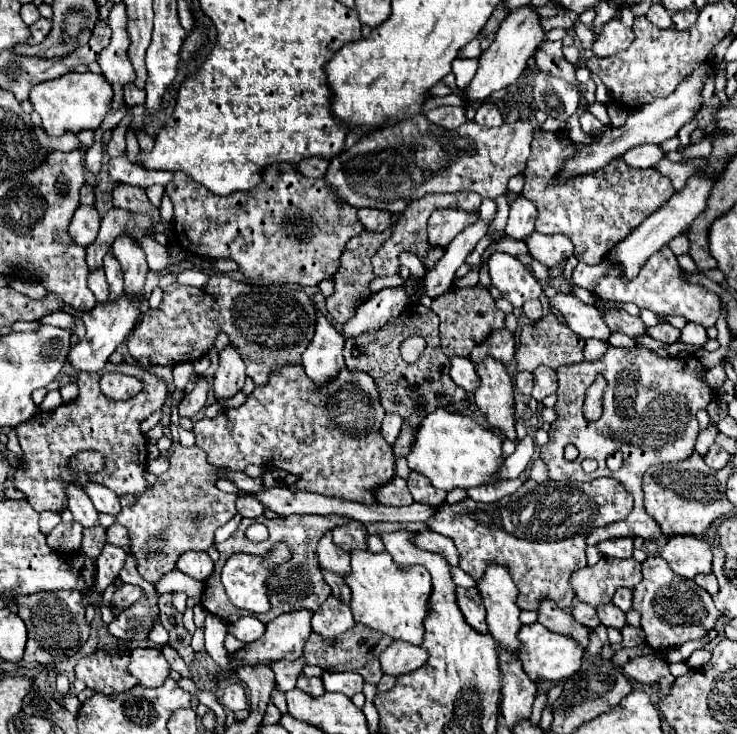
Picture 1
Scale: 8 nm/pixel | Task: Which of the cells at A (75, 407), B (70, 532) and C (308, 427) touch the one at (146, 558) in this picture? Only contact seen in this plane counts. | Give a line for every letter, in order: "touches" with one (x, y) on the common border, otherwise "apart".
A: touches (142, 492)
B: apart
C: touches (206, 457)

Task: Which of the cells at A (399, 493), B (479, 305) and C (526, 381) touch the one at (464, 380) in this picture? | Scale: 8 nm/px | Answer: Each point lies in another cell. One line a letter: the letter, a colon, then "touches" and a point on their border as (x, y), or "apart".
A: apart
B: touches (459, 356)
C: apart

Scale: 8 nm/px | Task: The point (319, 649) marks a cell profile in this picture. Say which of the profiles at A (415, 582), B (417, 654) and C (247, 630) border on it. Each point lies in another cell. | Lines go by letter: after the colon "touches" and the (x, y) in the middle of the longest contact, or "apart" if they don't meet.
A: touches (375, 630)
B: touches (380, 655)
C: apart

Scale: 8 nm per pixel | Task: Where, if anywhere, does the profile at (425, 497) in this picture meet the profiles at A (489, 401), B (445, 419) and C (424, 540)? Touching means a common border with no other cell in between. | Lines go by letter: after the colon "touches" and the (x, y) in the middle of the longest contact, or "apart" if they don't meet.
A: apart
B: touches (428, 480)
C: apart

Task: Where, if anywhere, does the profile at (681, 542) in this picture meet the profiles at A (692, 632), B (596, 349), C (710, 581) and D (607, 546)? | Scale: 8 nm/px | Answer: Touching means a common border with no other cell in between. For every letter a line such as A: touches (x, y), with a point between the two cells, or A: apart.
A: touches (672, 569)
B: apart
C: touches (702, 573)
D: apart

